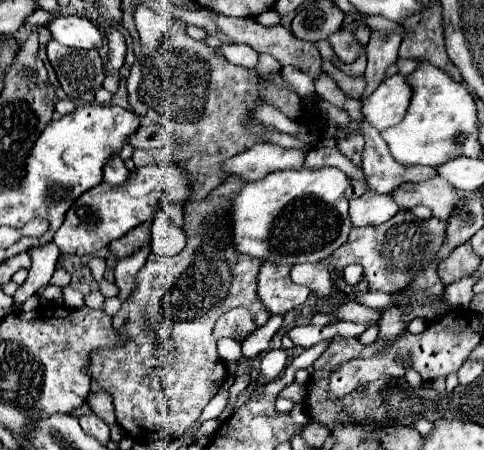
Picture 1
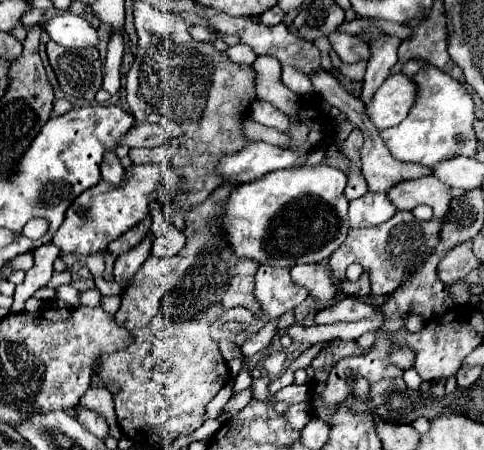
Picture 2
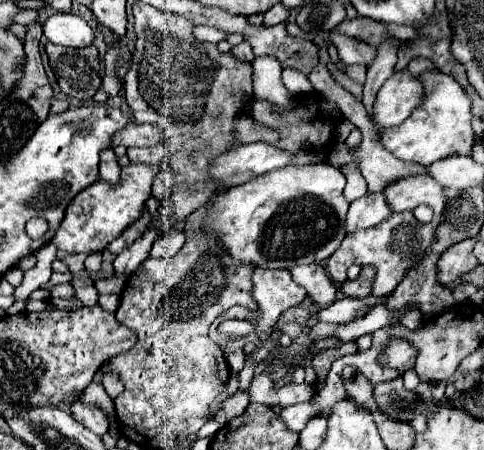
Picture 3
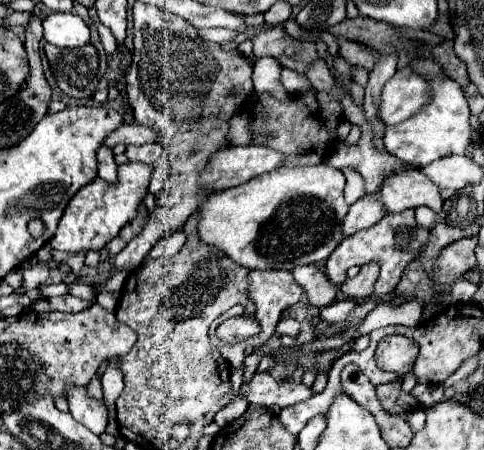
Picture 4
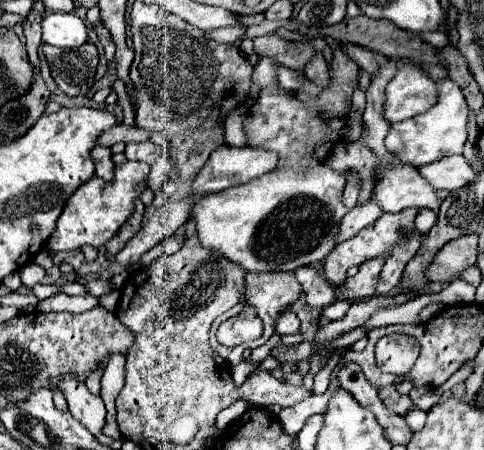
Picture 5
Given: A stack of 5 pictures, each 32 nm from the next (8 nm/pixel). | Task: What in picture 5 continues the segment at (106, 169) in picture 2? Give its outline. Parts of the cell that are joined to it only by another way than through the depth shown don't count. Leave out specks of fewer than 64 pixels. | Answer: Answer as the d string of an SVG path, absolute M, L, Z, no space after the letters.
M104 146L94 148L92 158L94 158L94 164L96 164L96 176L100 176L102 180L112 180L116 166L112 162L110 148L104 148Z

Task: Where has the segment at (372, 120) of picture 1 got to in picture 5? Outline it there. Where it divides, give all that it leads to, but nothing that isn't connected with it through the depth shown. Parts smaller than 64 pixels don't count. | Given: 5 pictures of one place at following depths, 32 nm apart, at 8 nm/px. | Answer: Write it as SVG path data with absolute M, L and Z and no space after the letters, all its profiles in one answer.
M404 64L386 86L384 118L390 124L412 118L436 102L434 80L418 66Z

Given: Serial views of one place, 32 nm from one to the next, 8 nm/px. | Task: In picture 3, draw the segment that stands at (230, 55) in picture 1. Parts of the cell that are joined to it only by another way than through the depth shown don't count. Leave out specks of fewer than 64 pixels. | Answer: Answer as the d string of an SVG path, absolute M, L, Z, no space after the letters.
M242 42L242 44L234 46L234 48L230 50L230 54L238 56L238 60L240 60L240 62L252 62L252 60L256 58L256 56L254 56L252 48L248 46L248 42Z

